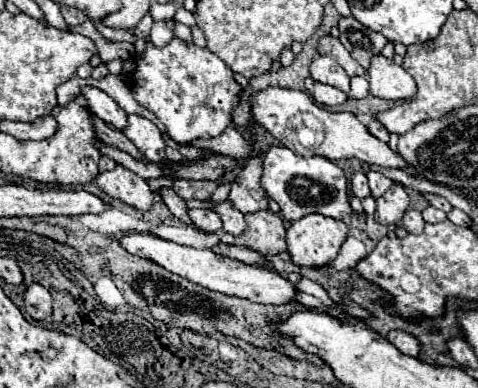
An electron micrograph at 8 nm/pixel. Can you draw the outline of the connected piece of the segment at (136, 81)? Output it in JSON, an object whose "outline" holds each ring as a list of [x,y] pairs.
{"outline":[[[174,37],[162,49],[148,43],[136,65],[130,79],[134,99],[160,119],[166,133],[178,145],[190,145],[194,139],[218,137],[232,121],[232,107],[240,99],[240,85],[234,81],[230,67],[208,49],[200,49],[192,43],[188,45]]]}

